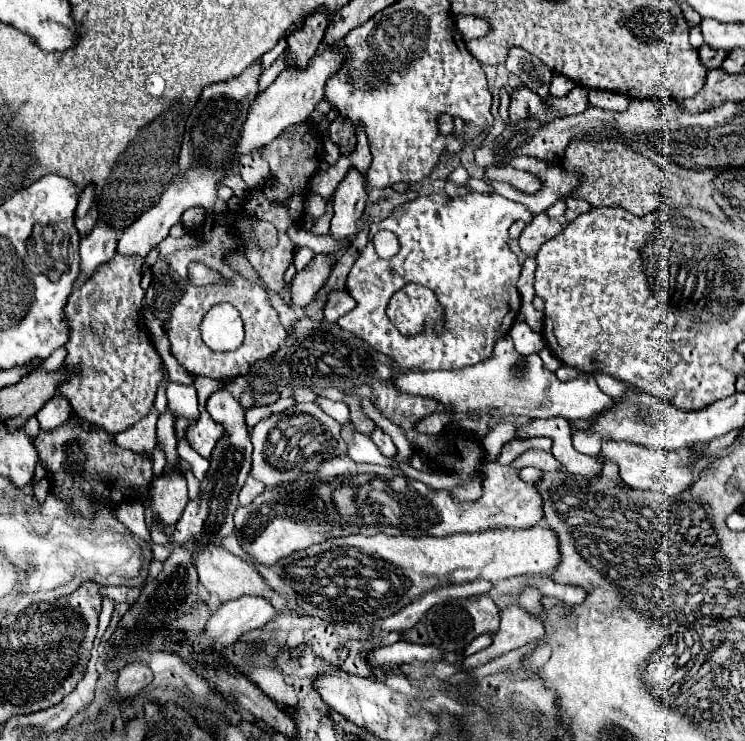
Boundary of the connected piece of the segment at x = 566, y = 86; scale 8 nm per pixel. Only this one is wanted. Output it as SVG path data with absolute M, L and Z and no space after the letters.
M555 74L553 80L551 80L550 93L554 97L564 97L571 92L573 86L575 86L573 80L569 80L567 76L559 76L559 74Z

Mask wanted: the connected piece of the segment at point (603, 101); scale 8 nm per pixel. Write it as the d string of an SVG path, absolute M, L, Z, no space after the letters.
M591 90L589 94L589 104L601 108L601 110L611 110L611 112L623 112L629 108L629 98L613 94L613 92L595 92Z

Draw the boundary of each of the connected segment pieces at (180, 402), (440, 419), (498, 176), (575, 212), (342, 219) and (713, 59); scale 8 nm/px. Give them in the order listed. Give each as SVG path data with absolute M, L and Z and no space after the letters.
M167 388L167 408L173 414L175 422L185 420L197 420L199 408L197 408L197 392L195 388Z
M451 412L429 414L419 424L415 424L415 430L417 432L423 432L423 434L439 434L451 422L451 416L453 416Z
M491 166L485 170L485 180L499 180L511 184L515 190L521 190L525 194L535 194L541 188L539 178L535 178L529 172L521 172L513 166Z
M569 198L565 204L567 204L567 210L565 210L565 222L567 222L567 224L571 224L571 222L573 222L577 216L581 216L583 212L591 210L589 204L585 204L585 200L573 200L573 198Z
M349 170L345 180L337 186L333 194L333 218L331 218L331 236L335 240L353 238L359 230L359 220L365 210L367 190L365 178L357 170Z
M703 44L699 48L699 60L703 62L703 66L707 70L713 70L713 68L721 68L721 60L725 60L727 52L721 52L717 48L707 48L707 44Z

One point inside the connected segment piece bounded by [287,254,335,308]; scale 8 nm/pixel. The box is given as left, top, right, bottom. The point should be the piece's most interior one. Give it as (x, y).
(302, 289)

